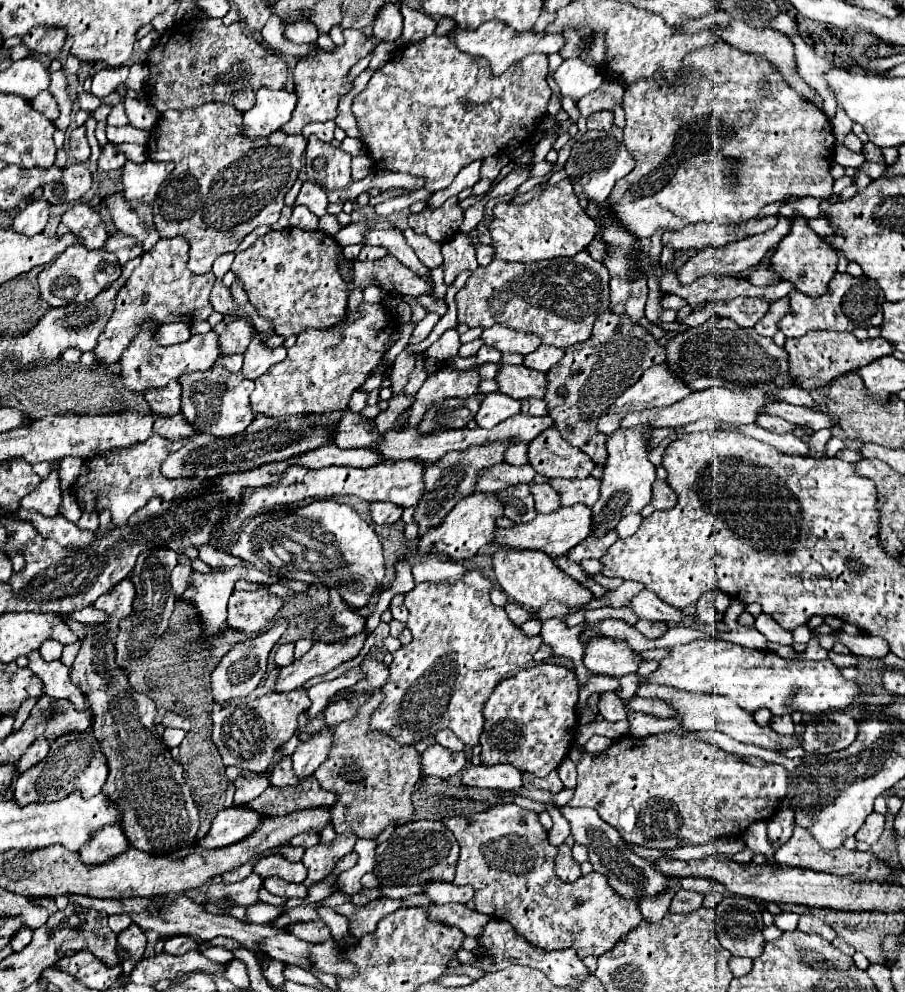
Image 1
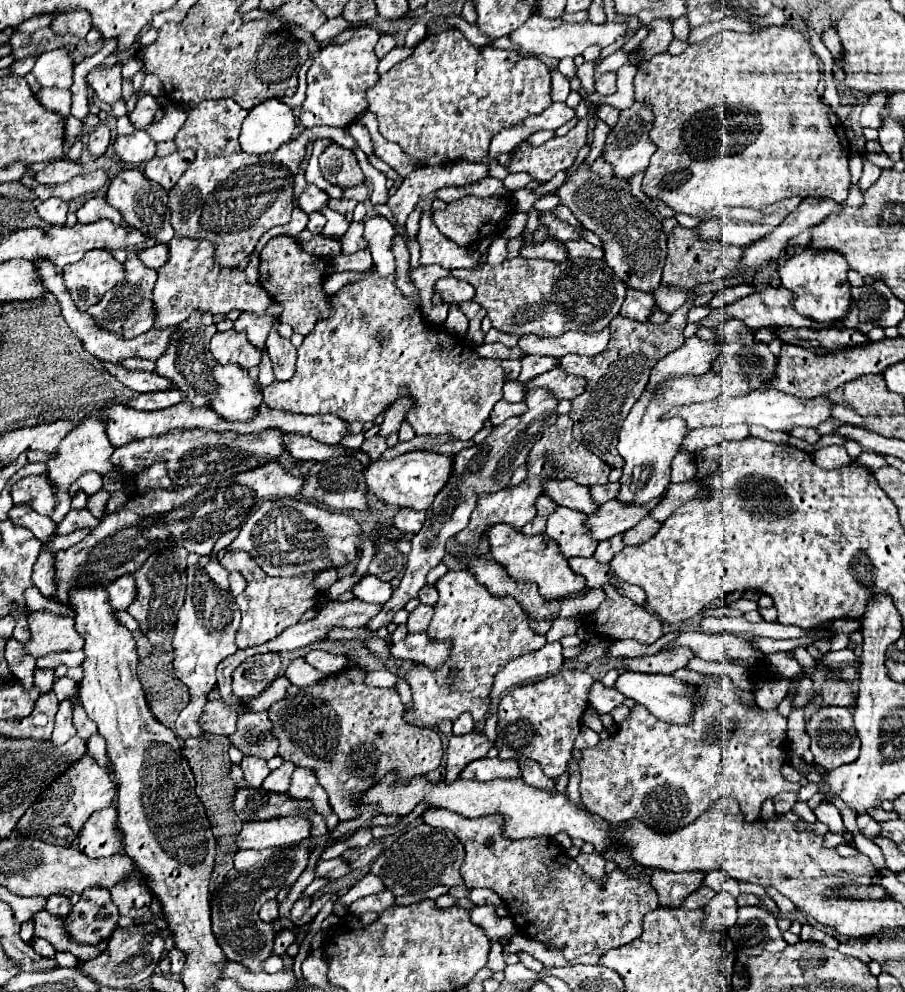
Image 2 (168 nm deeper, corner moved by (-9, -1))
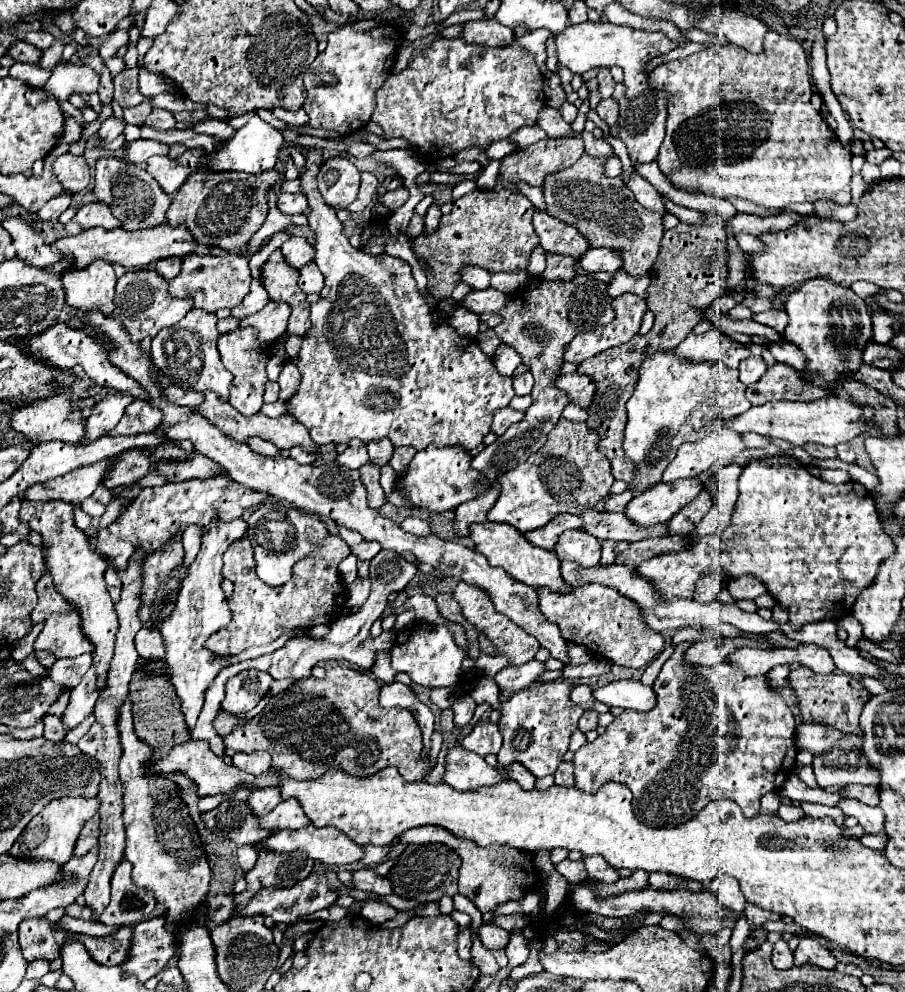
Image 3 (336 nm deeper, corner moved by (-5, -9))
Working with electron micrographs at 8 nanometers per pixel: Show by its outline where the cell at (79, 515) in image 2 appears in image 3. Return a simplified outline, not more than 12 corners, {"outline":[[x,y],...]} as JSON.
{"outline":[[44,570],[36,582],[38,606],[30,616],[32,626],[54,612],[72,610],[56,592],[52,576]]}

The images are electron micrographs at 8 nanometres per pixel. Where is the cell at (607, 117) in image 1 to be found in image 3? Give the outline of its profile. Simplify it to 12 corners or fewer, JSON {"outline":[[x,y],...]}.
{"outline":[[600,100],[596,112],[608,126],[618,120],[618,102]]}

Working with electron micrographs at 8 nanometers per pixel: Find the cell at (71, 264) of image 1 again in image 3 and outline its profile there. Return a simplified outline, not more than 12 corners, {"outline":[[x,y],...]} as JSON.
{"outline":[[106,260],[68,270],[68,304],[112,314],[116,276]]}

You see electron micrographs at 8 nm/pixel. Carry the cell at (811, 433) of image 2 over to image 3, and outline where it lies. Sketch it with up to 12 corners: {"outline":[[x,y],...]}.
{"outline":[[822,444],[802,446],[814,458],[836,458],[836,448]]}

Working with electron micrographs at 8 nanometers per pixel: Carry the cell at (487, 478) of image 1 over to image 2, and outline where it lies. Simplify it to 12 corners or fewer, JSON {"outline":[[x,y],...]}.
{"outline":[[548,480],[546,494],[558,506],[592,514],[598,504],[572,480]]}

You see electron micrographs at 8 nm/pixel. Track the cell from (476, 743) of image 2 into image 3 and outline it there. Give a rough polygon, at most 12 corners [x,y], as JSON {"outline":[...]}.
{"outline":[[482,718],[460,746],[478,756],[498,754],[498,726]]}

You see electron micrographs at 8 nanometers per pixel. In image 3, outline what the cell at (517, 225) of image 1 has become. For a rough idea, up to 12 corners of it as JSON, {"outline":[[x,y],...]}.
{"outline":[[598,248],[584,254],[586,272],[616,272],[622,258],[616,250]]}

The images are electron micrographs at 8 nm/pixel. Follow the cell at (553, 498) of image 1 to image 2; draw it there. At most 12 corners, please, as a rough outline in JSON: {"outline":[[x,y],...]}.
{"outline":[[558,508],[546,534],[566,558],[590,558],[598,540],[588,536],[584,514]]}

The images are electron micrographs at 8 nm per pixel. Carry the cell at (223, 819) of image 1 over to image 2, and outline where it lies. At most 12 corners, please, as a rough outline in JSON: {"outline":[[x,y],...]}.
{"outline":[[302,816],[246,822],[238,848],[290,848],[310,838]]}

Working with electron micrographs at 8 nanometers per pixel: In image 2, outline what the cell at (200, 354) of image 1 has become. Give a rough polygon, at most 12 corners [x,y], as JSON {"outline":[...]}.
{"outline":[[216,332],[210,352],[220,364],[244,370],[260,364],[262,350],[244,332]]}

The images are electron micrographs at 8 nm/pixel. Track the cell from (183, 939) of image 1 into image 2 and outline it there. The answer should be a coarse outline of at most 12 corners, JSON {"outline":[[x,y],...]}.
{"outline":[[176,948],[168,952],[172,974],[180,974],[186,956]]}

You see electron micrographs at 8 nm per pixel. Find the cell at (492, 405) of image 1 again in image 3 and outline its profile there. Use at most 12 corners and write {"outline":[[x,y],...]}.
{"outline":[[512,408],[494,412],[492,432],[500,436],[524,418]]}

